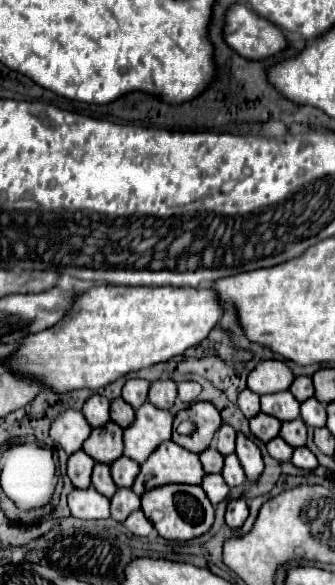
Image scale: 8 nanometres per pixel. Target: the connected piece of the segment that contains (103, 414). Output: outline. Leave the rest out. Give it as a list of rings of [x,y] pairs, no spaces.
[[[94,395],[84,403],[82,413],[92,429],[104,427],[110,421],[110,399],[106,399],[102,395]]]

